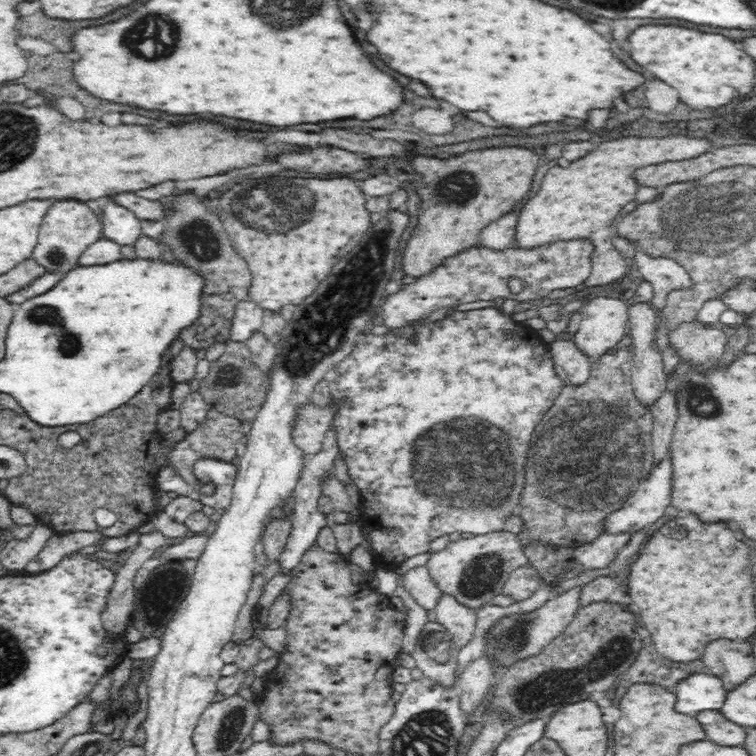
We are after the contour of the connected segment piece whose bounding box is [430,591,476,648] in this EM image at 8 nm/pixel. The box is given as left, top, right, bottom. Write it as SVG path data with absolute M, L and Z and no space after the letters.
M441 591L430 613L433 621L445 628L454 648L462 646L474 632L474 609L464 606L450 593Z

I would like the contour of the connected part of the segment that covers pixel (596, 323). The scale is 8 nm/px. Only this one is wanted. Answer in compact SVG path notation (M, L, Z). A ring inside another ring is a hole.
M595 298L580 310L582 320L574 342L591 358L597 359L624 336L629 322L629 302L614 298Z

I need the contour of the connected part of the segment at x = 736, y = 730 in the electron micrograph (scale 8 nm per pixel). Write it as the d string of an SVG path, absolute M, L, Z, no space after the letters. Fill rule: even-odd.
M702 712L702 716L698 716L698 720L706 728L708 740L712 740L720 746L738 746L746 740L744 728L740 728L734 722L728 722L720 712Z

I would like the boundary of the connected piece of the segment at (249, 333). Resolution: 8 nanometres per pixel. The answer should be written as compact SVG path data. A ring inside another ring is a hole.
M251 301L239 305L236 314L231 341L246 343L262 333L265 309Z

